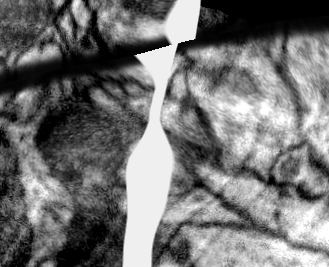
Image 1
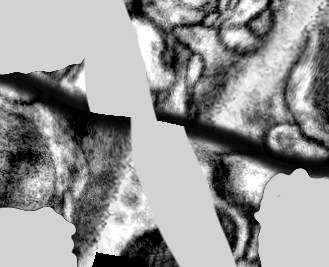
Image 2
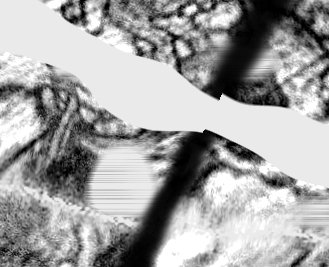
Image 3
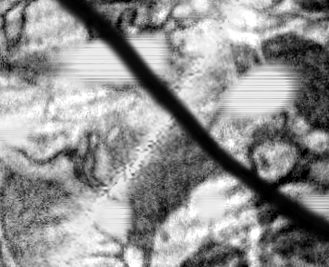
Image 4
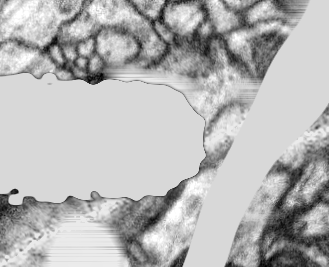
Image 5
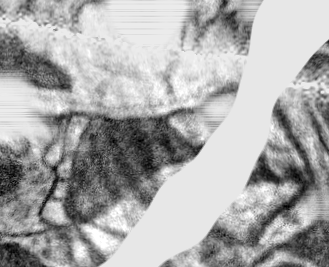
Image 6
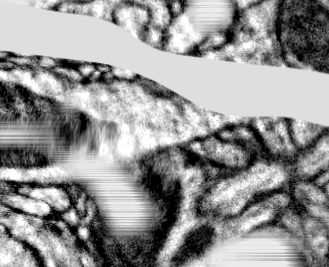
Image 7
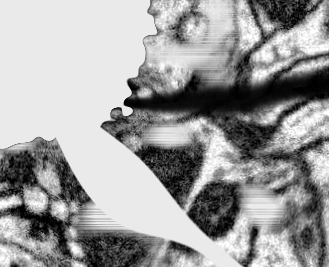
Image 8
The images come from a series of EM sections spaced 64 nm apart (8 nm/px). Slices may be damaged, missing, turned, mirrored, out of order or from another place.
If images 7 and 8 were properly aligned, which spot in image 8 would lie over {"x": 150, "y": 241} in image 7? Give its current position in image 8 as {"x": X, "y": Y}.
{"x": 176, "y": 187}

